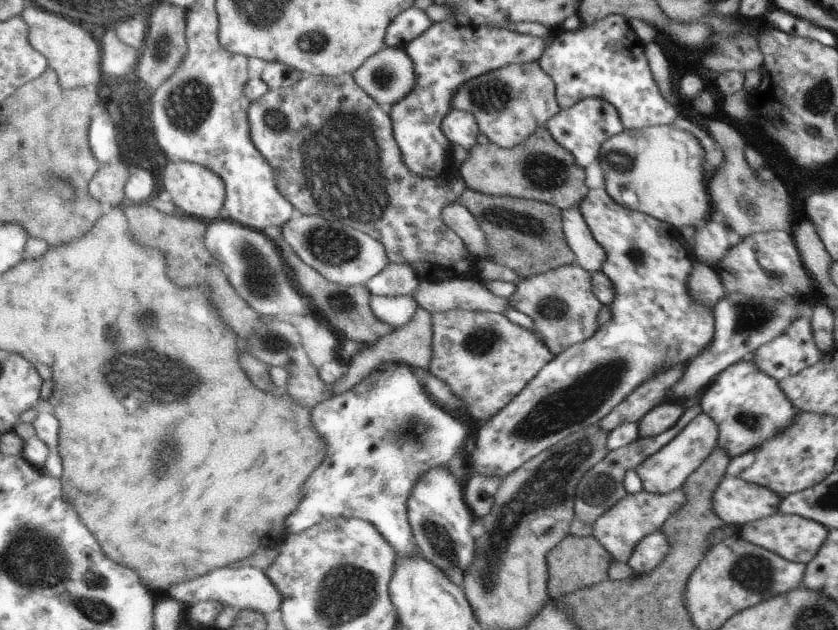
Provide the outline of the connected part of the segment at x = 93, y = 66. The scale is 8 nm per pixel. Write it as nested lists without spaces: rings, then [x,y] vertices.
[[[31,5],[23,14],[30,26],[30,40],[34,47],[48,58],[51,68],[58,72],[66,89],[76,90],[80,86],[98,86],[104,78],[105,54],[100,42],[80,24],[58,16],[40,5]]]

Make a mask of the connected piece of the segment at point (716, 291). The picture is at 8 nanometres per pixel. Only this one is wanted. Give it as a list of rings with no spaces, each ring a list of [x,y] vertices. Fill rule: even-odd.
[[[700,264],[698,272],[693,272],[694,276],[690,276],[690,289],[693,290],[694,296],[698,298],[698,302],[708,304],[714,309],[716,302],[720,302],[726,294],[726,285],[720,280],[720,276],[716,272],[706,266]]]

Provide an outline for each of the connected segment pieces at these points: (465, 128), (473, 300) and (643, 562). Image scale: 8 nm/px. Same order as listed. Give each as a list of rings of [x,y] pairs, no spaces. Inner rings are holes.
[[[452,109],[445,117],[442,129],[450,141],[466,149],[473,148],[477,144],[477,136],[481,133],[473,114],[458,109]]]
[[[473,278],[450,280],[420,280],[420,287],[412,298],[417,305],[431,314],[464,310],[470,312],[494,312],[503,314],[512,308],[510,300],[499,298]]]
[[[662,530],[652,532],[637,545],[627,564],[632,568],[633,574],[648,574],[666,558],[668,550],[670,544],[666,534]]]

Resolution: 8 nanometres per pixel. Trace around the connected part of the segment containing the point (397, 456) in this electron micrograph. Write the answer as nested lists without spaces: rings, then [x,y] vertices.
[[[404,360],[382,364],[350,392],[322,402],[312,410],[320,434],[330,444],[330,456],[318,468],[318,472],[314,472],[314,478],[310,478],[308,496],[300,504],[298,512],[290,516],[288,533],[303,534],[318,524],[342,518],[361,519],[372,522],[381,530],[396,550],[397,558],[410,560],[410,556],[419,555],[420,549],[412,546],[409,500],[421,477],[428,475],[434,468],[442,468],[440,464],[446,464],[458,454],[458,448],[462,448],[468,438],[468,430],[460,420],[426,396],[418,376],[404,364]]]

